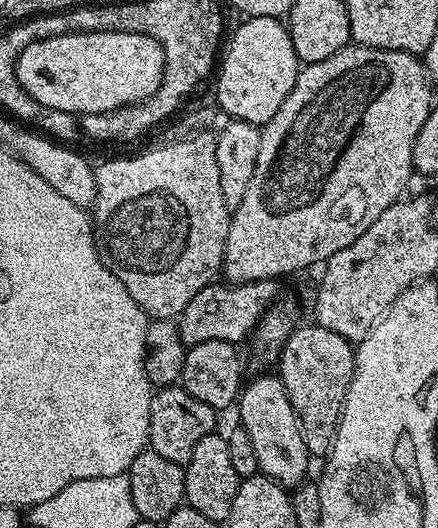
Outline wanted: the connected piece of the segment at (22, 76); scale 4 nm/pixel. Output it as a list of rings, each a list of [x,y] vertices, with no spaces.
[[[86,29],[67,35],[56,35],[35,45],[27,45],[17,58],[17,80],[22,92],[30,95],[41,107],[50,107],[53,111],[66,111],[67,114],[80,117],[107,113],[132,103],[141,103],[159,89],[165,72],[165,54],[149,35],[141,31],[114,31],[112,29]]]

